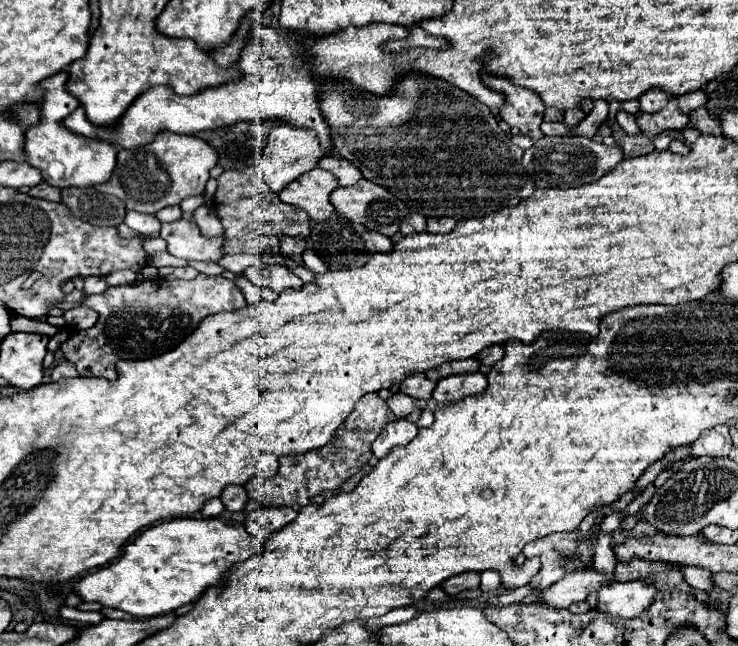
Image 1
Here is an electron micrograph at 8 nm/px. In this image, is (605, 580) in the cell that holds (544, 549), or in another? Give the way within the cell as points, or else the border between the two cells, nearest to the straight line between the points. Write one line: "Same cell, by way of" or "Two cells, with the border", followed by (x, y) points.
Two cells, with the border (543, 591), (546, 590), (546, 588), (553, 586), (557, 581), (560, 581), (568, 572), (575, 572), (576, 570), (588, 569), (589, 567), (591, 567)

